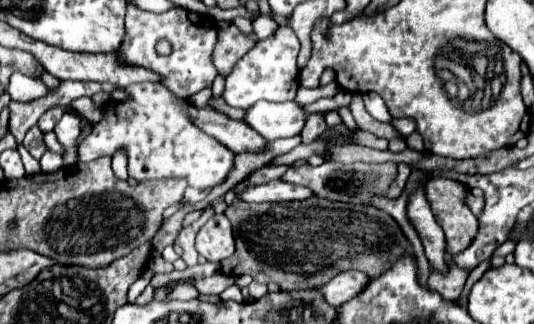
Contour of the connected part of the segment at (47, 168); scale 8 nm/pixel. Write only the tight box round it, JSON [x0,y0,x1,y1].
[39,150,63,172]

